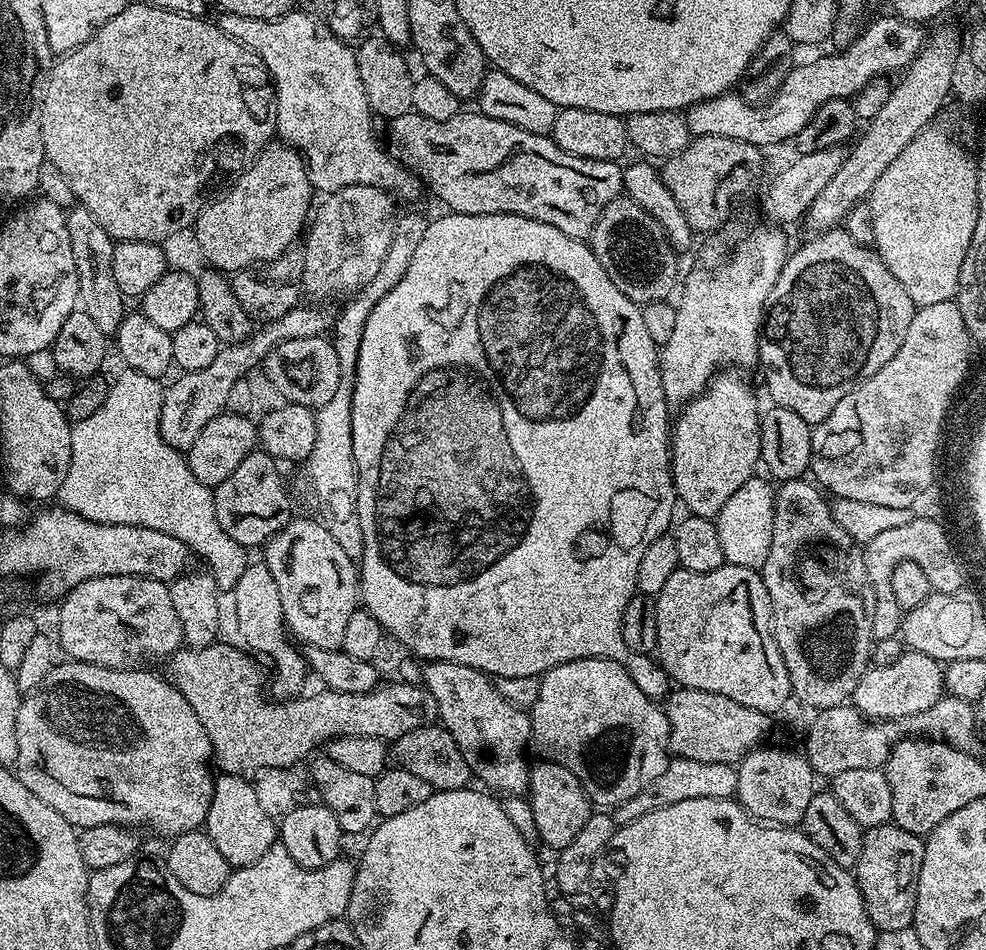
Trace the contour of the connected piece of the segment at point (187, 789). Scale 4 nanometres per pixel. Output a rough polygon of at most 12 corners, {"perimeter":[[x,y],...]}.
{"perimeter":[[60,662],[21,699],[16,776],[77,829],[208,819],[194,706]]}

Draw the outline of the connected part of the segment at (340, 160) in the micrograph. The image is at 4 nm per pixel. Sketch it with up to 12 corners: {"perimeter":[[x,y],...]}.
{"perimeter":[[219,13],[272,75],[275,135],[317,193],[418,199],[357,53],[322,21]]}

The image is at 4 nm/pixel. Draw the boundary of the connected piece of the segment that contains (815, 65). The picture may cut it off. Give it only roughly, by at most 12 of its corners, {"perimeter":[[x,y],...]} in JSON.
{"perimeter":[[895,14],[848,47],[797,63],[766,104],[735,91],[687,109],[693,137],[767,146],[818,106],[856,98],[920,53],[926,32]]}

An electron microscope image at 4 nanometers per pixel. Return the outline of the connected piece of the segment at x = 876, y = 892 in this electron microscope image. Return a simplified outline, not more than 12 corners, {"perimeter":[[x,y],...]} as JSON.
{"perimeter":[[865,831],[854,875],[877,933],[911,928],[921,837]]}

